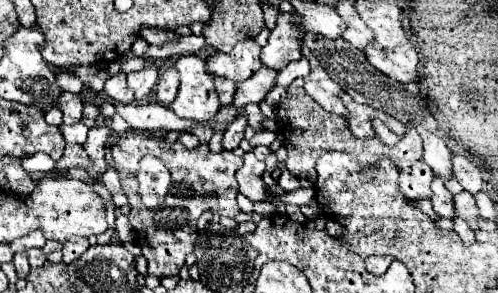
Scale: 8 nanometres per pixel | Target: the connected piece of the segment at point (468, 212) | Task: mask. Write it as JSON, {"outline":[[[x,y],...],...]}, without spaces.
{"outline":[[[461,192],[461,194],[453,196],[453,202],[455,202],[453,218],[463,218],[469,224],[471,230],[477,230],[479,228],[479,222],[477,222],[479,208],[477,208],[473,196],[469,192]]]}

